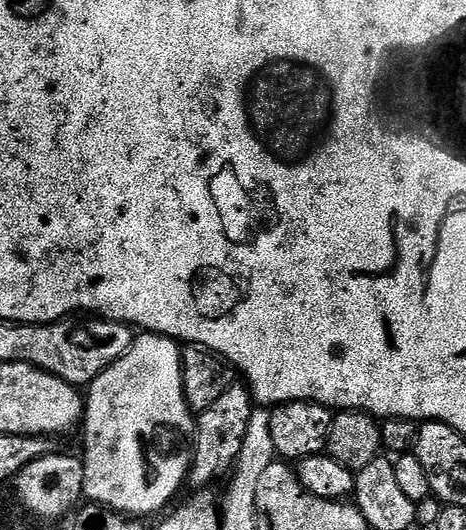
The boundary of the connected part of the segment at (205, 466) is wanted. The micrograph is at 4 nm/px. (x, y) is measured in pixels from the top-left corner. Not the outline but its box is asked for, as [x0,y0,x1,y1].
[186,385,253,489]

